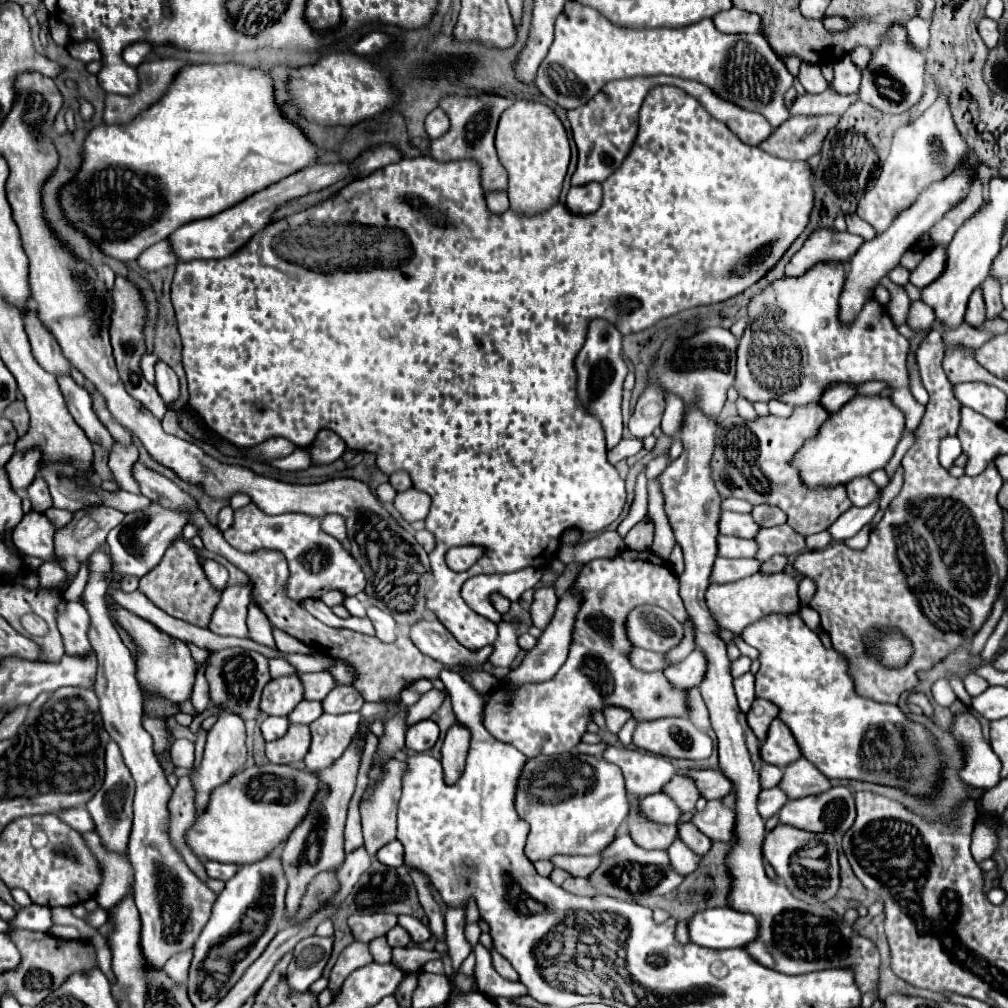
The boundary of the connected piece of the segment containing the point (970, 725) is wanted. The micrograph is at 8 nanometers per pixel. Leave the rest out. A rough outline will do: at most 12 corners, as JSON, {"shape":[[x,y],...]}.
{"shape":[[970,710],[952,732],[966,754],[962,780],[982,790],[1000,782],[1002,764]]}

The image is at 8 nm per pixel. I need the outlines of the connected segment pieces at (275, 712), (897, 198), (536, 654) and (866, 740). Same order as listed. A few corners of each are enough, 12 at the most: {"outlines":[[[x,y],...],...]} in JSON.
{"outlines":[[[300,676],[268,682],[260,708],[268,716],[288,716],[302,698]],[[946,94],[892,136],[856,214],[878,234],[968,152]],[[582,594],[560,598],[548,628],[506,684],[544,682],[560,670]],[[798,614],[766,616],[756,696],[826,778],[928,798],[936,736],[862,698]]]}

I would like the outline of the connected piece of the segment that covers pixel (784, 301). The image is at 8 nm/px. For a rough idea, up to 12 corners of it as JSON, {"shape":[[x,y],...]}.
{"shape":[[844,264],[760,290],[740,338],[748,402],[886,380],[918,428],[908,340],[870,300],[838,320]]}

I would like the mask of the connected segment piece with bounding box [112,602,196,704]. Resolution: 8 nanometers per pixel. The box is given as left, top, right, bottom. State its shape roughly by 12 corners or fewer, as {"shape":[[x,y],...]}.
{"shape":[[112,602],[138,646],[148,694],[188,700],[196,664],[184,642]]}

